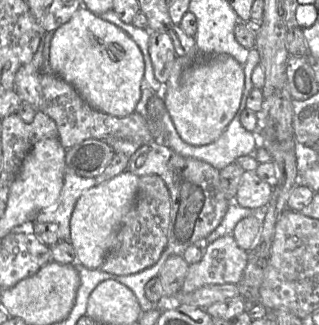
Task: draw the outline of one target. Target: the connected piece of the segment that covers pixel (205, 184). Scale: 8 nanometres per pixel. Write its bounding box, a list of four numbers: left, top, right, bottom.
[128,142,230,255]

